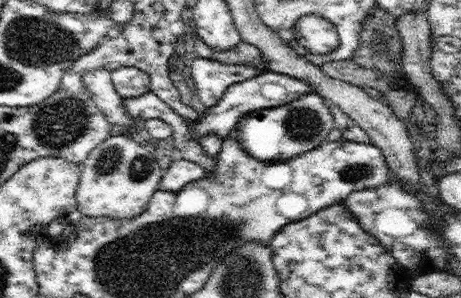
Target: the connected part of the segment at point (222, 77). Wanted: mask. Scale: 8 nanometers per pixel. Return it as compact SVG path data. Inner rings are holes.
M198 57L192 61L189 73L200 101L209 109L219 103L229 85L256 76L261 73L261 69L255 65L226 64L211 58Z

